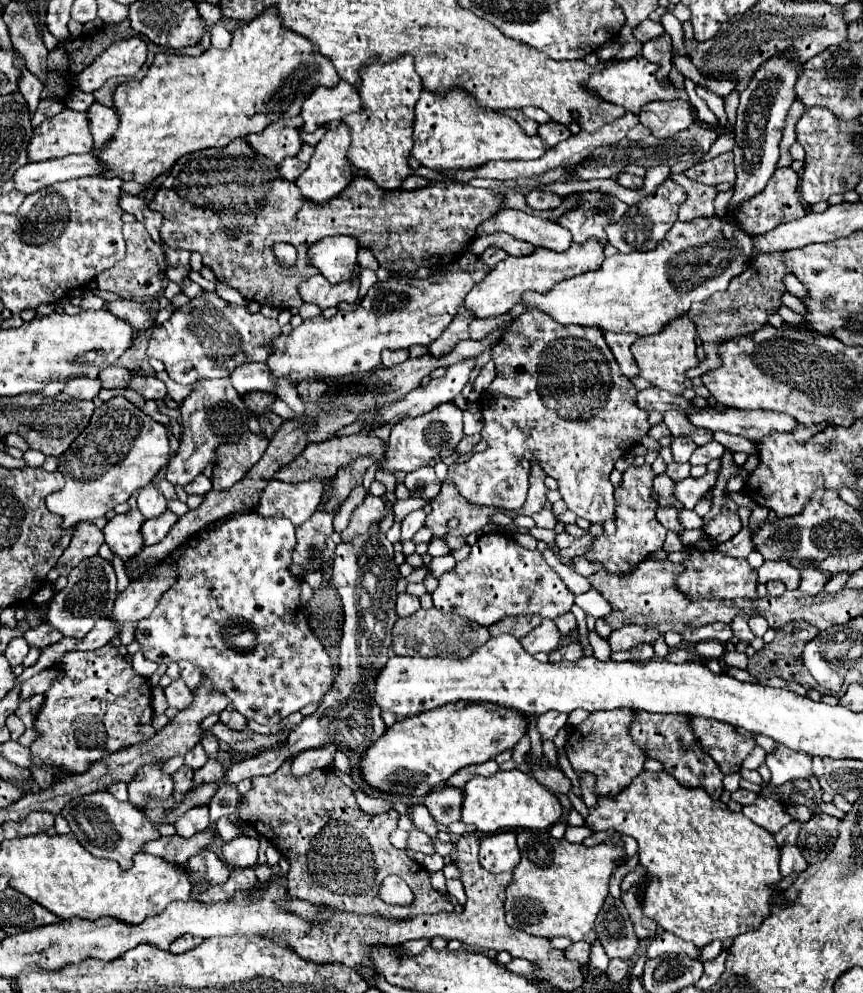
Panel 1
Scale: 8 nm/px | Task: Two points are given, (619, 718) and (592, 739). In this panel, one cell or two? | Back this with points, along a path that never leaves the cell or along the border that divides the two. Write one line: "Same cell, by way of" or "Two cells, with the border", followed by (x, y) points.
Same cell, by way of (597, 724)

